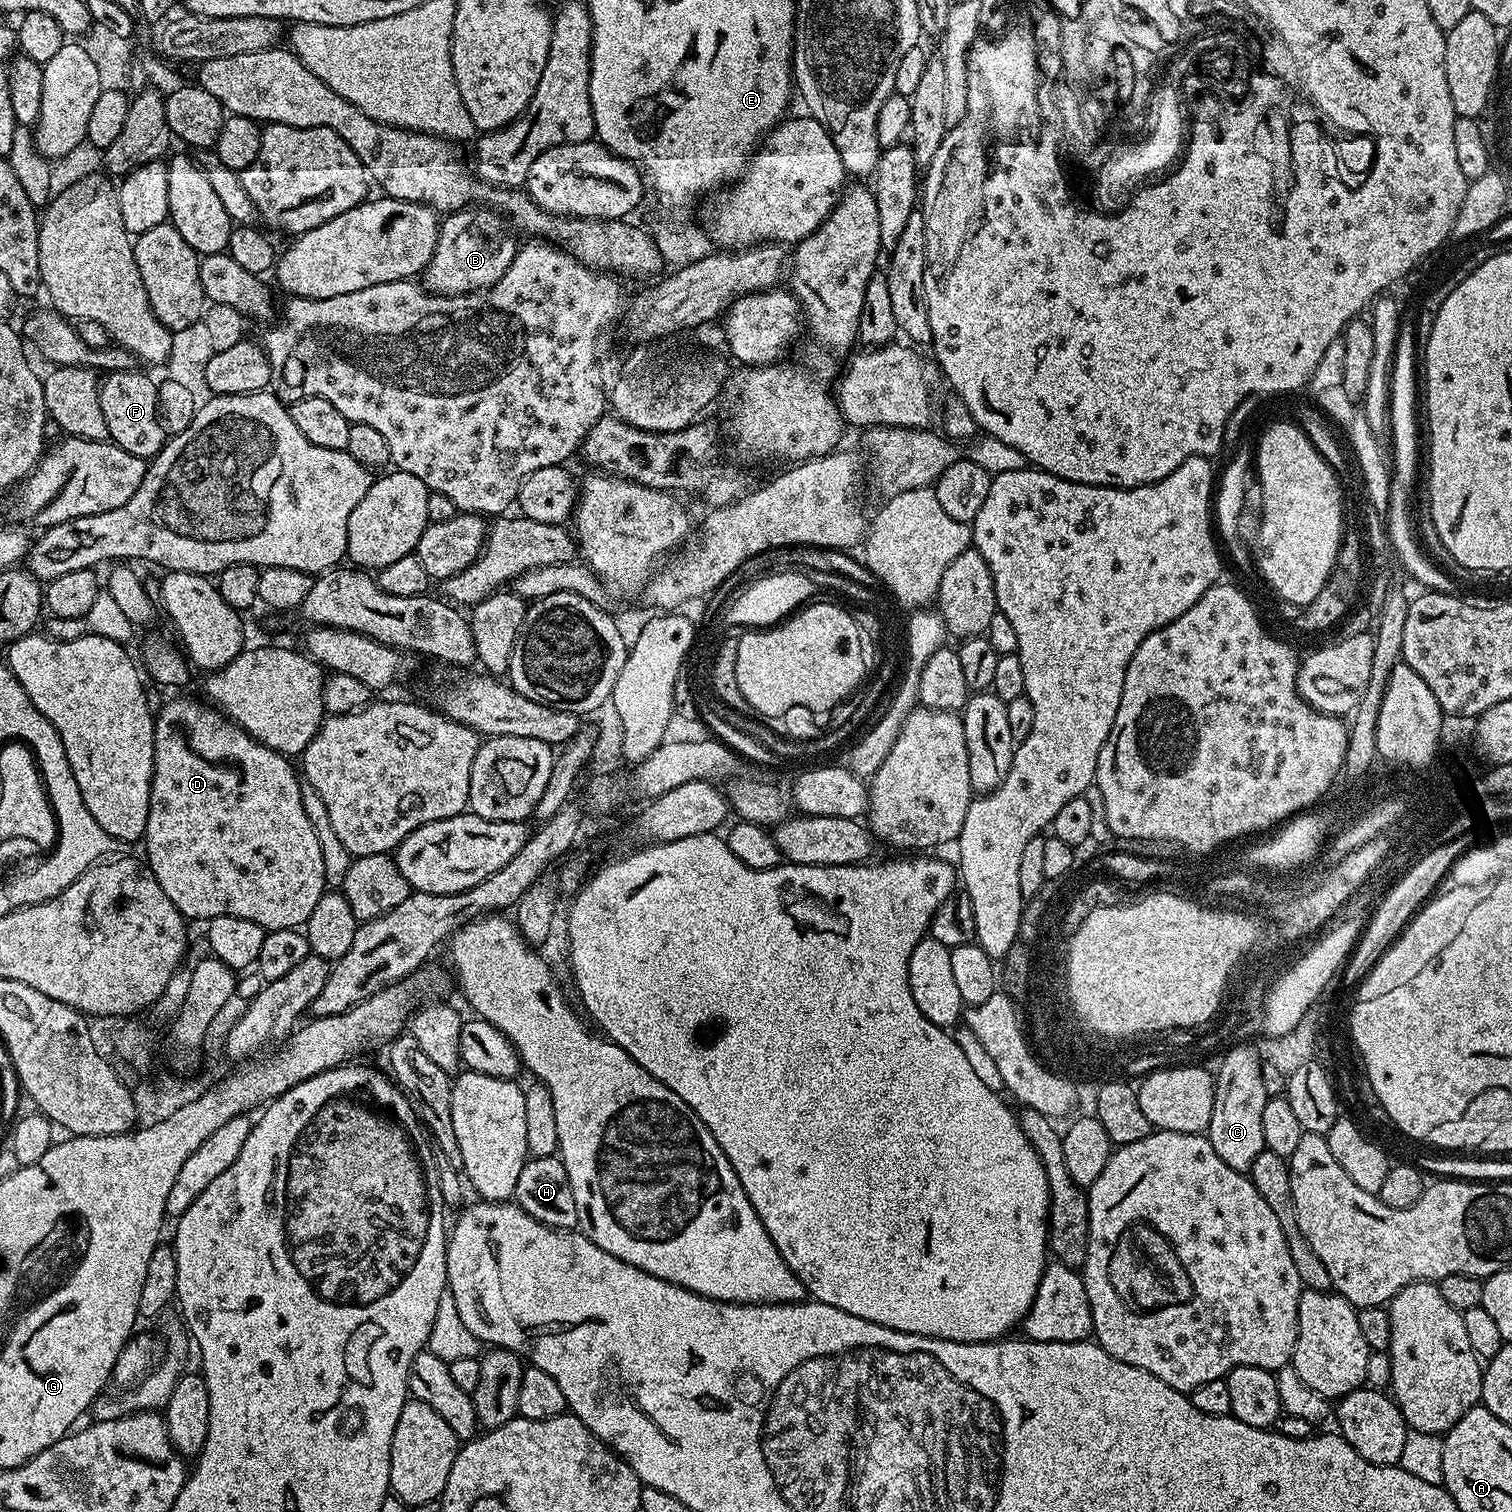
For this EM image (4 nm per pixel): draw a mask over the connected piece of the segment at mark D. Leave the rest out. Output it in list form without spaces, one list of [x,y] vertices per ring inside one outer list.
[[[172,700],[154,716],[154,774],[150,786],[150,814],[146,818],[146,830],[142,841],[147,866],[154,874],[154,878],[158,878],[158,886],[166,890],[166,898],[174,902],[174,906],[185,921],[207,922],[219,916],[233,916],[246,918],[246,922],[262,926],[265,932],[307,925],[314,906],[318,906],[318,898],[325,894],[326,885],[322,866],[322,846],[318,846],[318,834],[314,834],[314,826],[310,826],[306,810],[302,810],[301,777],[297,769],[296,772],[292,769],[293,761],[289,757],[270,750],[265,744],[259,744],[249,732],[243,732],[211,703],[200,700]]]

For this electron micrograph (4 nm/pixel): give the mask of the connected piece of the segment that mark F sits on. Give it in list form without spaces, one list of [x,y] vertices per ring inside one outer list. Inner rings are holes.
[[[143,370],[135,372],[109,372],[100,382],[100,401],[102,402],[102,415],[106,418],[108,440],[135,456],[151,458],[163,450],[166,443],[164,425],[160,422],[158,410],[157,381],[151,380]]]

